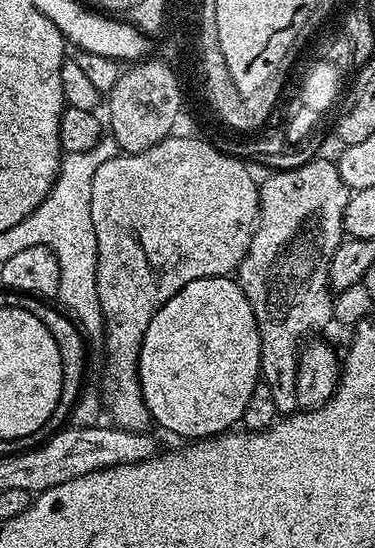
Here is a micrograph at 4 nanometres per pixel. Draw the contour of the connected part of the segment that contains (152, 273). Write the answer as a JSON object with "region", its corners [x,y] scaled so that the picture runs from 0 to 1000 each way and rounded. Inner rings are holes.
{"region":[[[533,248],[440,250],[379,279],[336,279],[277,296],[243,327],[243,400],[261,438],[259,513],[264,553],[280,577],[275,631],[291,642],[280,690],[267,690],[277,745],[315,783],[389,788],[403,763],[365,690],[365,657],[392,604],[392,589],[499,516],[555,505],[629,500],[659,465],[685,394],[696,383],[688,332],[664,318],[667,303],[640,285],[608,286]]]}

